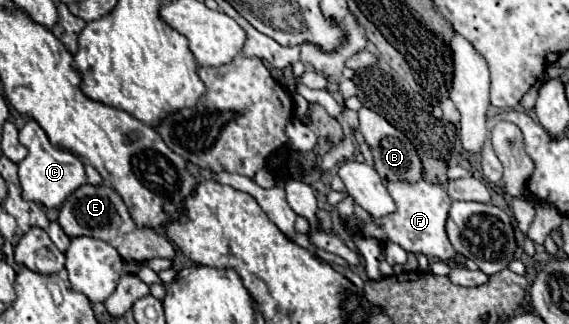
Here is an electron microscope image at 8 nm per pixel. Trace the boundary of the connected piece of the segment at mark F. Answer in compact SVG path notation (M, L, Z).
M394 181L394 183L388 183L388 193L396 203L396 213L376 219L378 223L382 223L382 227L376 227L372 223L360 223L364 235L376 237L380 241L390 239L398 243L404 251L412 251L416 255L424 253L430 259L434 257L440 261L450 261L456 255L456 251L446 235L446 215L452 203L450 195L446 195L446 189L442 185L432 185L428 181L420 181L416 185Z

